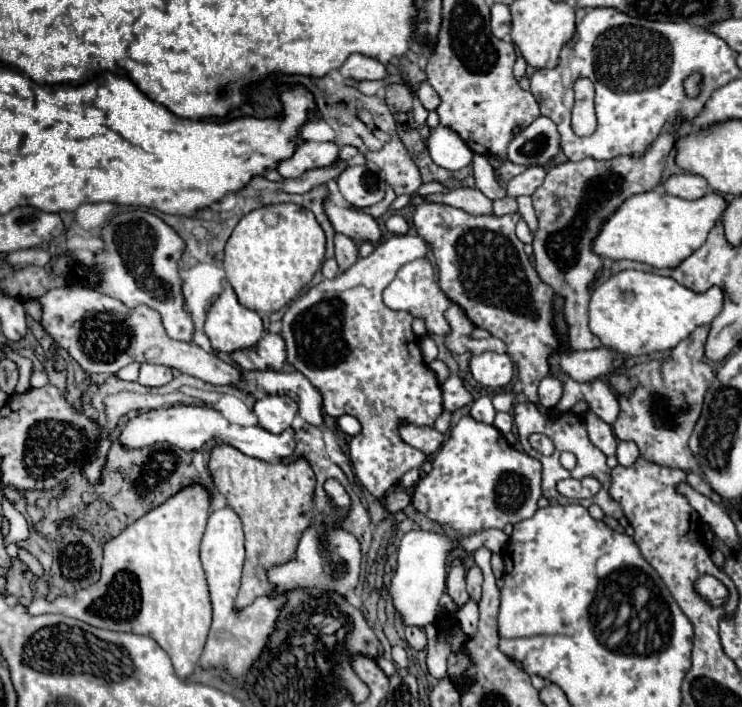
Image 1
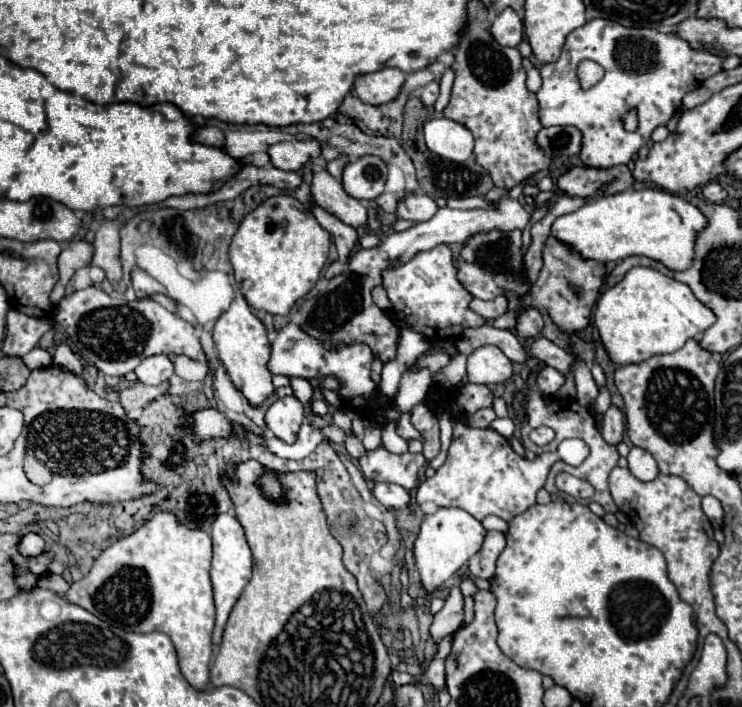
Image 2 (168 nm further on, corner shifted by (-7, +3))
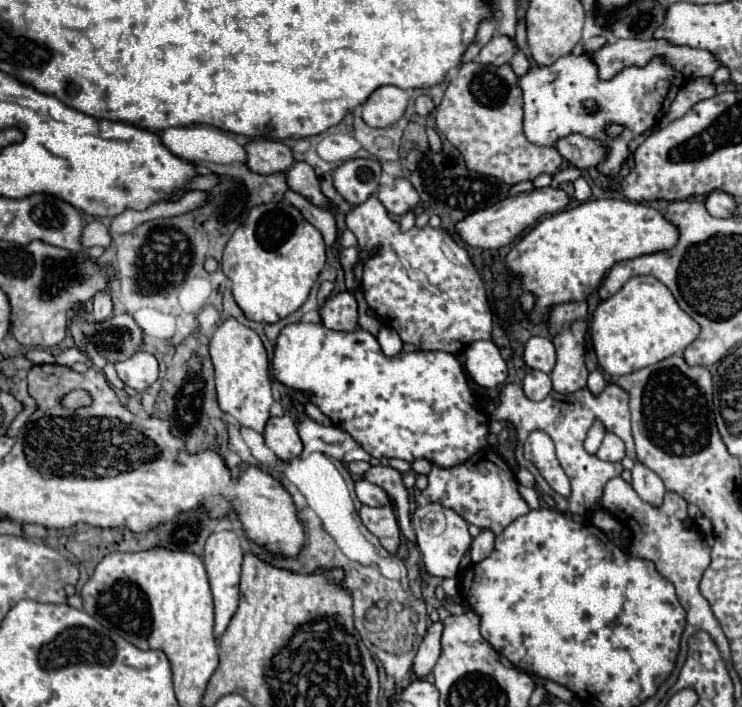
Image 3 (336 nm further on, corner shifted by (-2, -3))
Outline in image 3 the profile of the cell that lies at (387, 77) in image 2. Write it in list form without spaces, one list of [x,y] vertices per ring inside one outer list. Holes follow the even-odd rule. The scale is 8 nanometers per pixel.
[[[379,86],[361,106],[361,118],[373,128],[395,124],[407,108],[407,92],[397,86]]]

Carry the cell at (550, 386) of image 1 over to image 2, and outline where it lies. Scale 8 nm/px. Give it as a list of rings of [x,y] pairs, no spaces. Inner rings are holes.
[[[542,368],[540,372],[538,372],[538,376],[536,376],[536,384],[538,384],[538,388],[540,388],[540,392],[542,394],[546,394],[546,396],[552,396],[552,394],[556,394],[558,392],[558,388],[564,384],[564,374],[562,372],[558,372],[558,370],[552,370],[552,368]]]

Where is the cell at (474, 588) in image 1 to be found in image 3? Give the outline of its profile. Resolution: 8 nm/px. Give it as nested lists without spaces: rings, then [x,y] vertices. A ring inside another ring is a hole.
[[[483,530],[477,538],[473,538],[473,544],[471,544],[473,564],[479,564],[479,560],[485,560],[493,552],[493,542],[495,542],[495,536],[491,530]]]

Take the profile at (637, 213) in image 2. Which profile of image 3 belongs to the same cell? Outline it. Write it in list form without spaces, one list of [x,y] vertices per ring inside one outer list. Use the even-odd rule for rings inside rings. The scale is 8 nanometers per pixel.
[[[617,198],[589,200],[575,208],[569,208],[569,210],[563,210],[563,212],[543,218],[507,254],[507,266],[521,278],[523,288],[531,290],[537,298],[535,312],[529,318],[533,322],[543,322],[553,304],[571,302],[571,300],[587,300],[587,296],[599,286],[603,276],[619,260],[647,256],[647,252],[669,252],[675,246],[675,240],[679,240],[679,232],[675,232],[675,224],[671,224],[659,210],[655,210],[651,206],[629,202],[629,200],[617,200]]]

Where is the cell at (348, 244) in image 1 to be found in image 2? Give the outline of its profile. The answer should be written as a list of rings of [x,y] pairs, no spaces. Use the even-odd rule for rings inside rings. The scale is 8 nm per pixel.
[[[310,204],[308,206],[310,212],[314,214],[314,218],[318,220],[318,224],[332,234],[334,238],[334,244],[336,244],[336,250],[338,250],[338,256],[340,256],[340,262],[346,262],[348,256],[352,254],[356,242],[358,242],[358,234],[352,226],[344,224],[342,220],[338,220],[336,216],[332,216],[330,212],[326,212],[324,208],[316,206],[316,204]]]

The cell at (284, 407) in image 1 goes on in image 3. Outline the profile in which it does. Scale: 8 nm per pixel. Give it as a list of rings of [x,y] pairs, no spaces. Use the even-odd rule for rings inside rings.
[[[289,414],[271,416],[265,424],[263,436],[265,436],[267,448],[271,452],[275,452],[275,456],[285,462],[291,458],[297,458],[303,450],[301,438],[297,434],[297,426]]]

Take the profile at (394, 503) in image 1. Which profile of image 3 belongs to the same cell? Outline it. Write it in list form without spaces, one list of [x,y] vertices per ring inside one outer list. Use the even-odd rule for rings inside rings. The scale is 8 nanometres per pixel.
[[[359,480],[355,484],[355,492],[357,492],[357,498],[367,506],[379,508],[379,504],[391,504],[389,494],[383,488],[379,488],[379,486],[375,486],[375,484],[367,482],[367,480]]]

